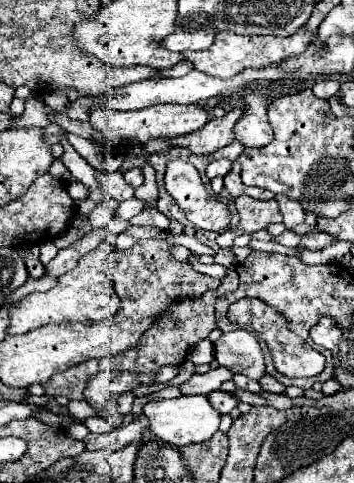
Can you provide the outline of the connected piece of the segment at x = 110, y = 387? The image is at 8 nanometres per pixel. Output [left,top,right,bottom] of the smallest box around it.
[84,373,138,427]

